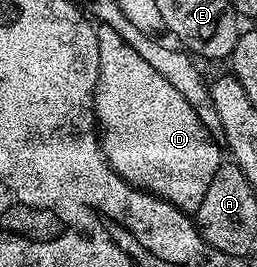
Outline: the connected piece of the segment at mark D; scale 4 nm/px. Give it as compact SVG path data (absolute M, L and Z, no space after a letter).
M97 25L96 35L100 71L92 109L96 115L100 148L108 167L136 189L147 190L155 198L174 204L185 214L195 215L206 196L206 188L210 188L210 180L214 180L214 172L218 172L220 167L221 143L212 137L202 120L198 120L198 112L190 108L190 100L185 100L152 65L142 60L142 56L138 56L138 52L134 52L134 48L114 32L114 28Z

